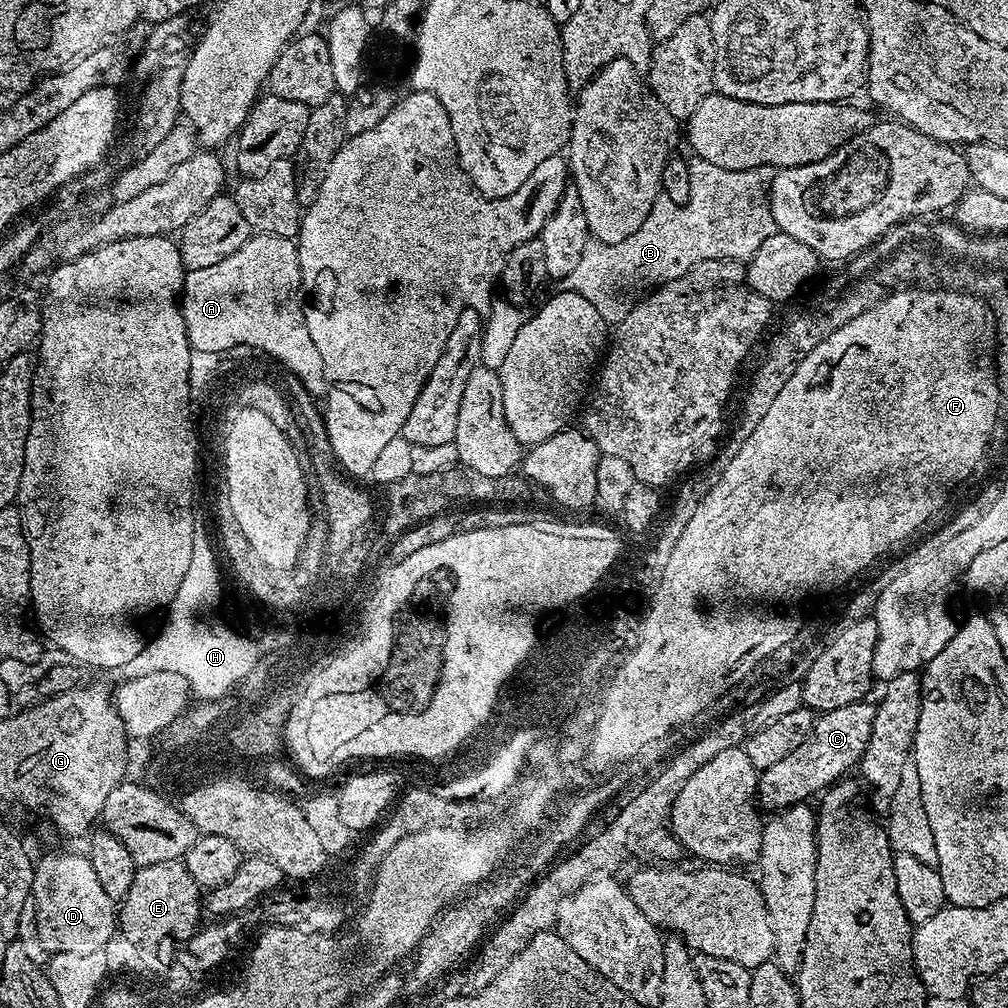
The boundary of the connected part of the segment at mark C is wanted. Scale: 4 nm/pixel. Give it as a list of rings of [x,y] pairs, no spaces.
[[[870,702],[838,706],[838,710],[821,712],[816,716],[812,733],[786,758],[774,762],[774,766],[763,769],[759,773],[756,785],[756,799],[761,809],[779,810],[807,801],[808,796],[823,793],[832,787],[837,780],[847,777],[848,772],[859,765],[864,756],[866,746],[870,742],[870,734],[874,730],[874,714],[876,704]]]

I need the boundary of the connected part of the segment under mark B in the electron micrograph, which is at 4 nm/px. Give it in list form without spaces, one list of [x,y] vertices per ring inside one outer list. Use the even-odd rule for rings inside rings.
[[[721,168],[704,170],[708,172],[695,173],[692,185],[690,186],[690,198],[685,204],[676,204],[673,200],[661,198],[650,210],[646,222],[630,234],[622,242],[613,244],[602,244],[589,242],[582,254],[578,267],[574,274],[570,274],[566,281],[571,291],[582,294],[586,302],[591,302],[594,310],[602,314],[604,323],[615,326],[620,323],[626,314],[636,305],[636,301],[653,288],[686,274],[698,262],[703,260],[739,260],[747,262],[753,254],[770,238],[776,231],[776,223],[772,217],[772,207],[768,205],[768,188],[766,180],[763,180],[759,171],[751,172],[727,172]]]

